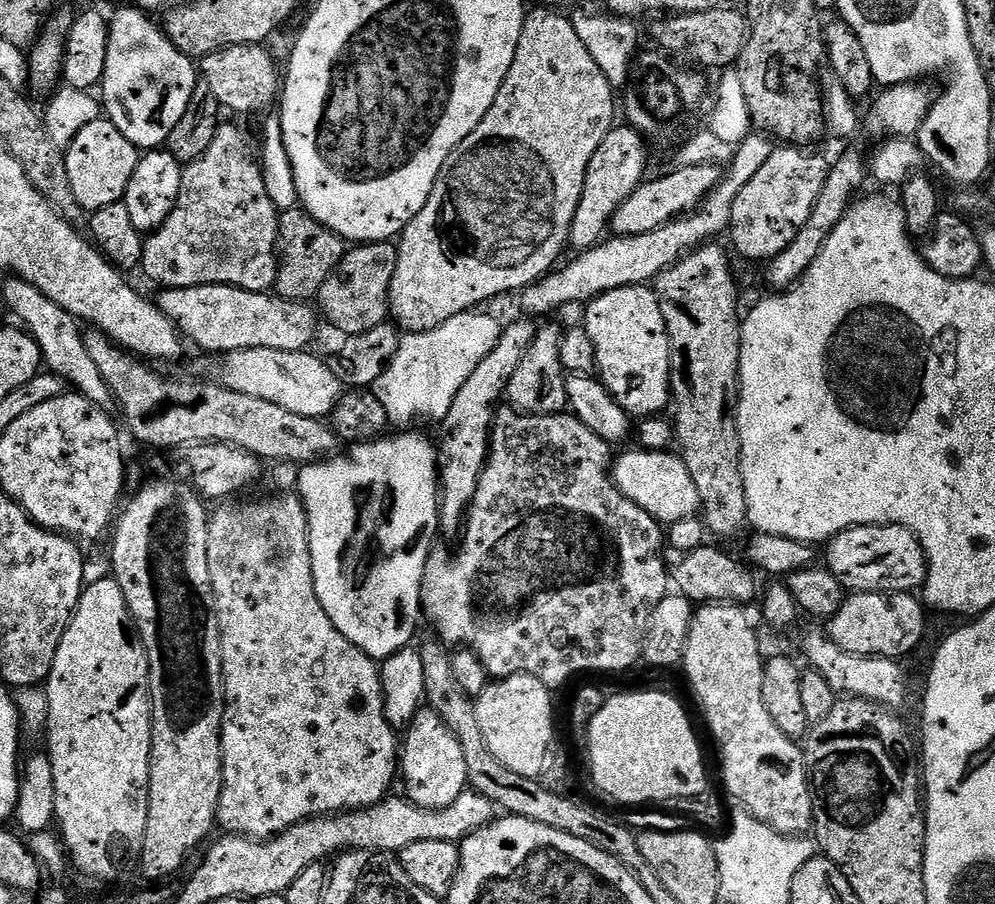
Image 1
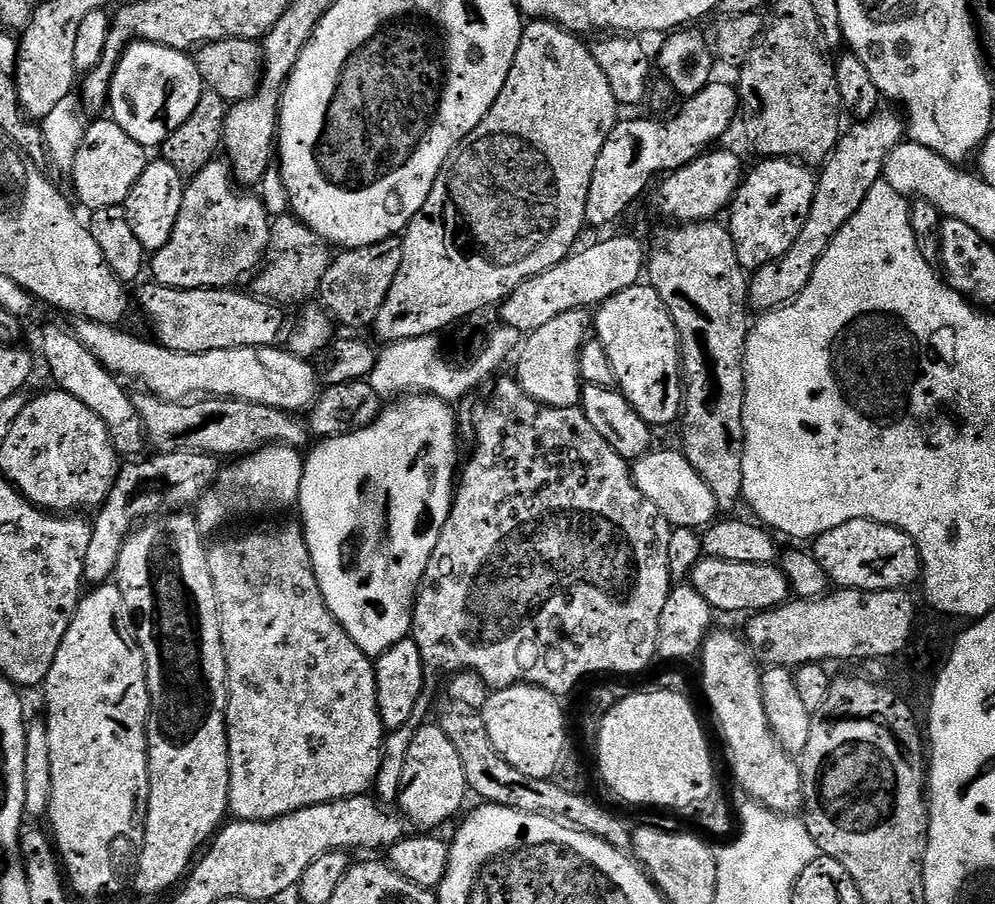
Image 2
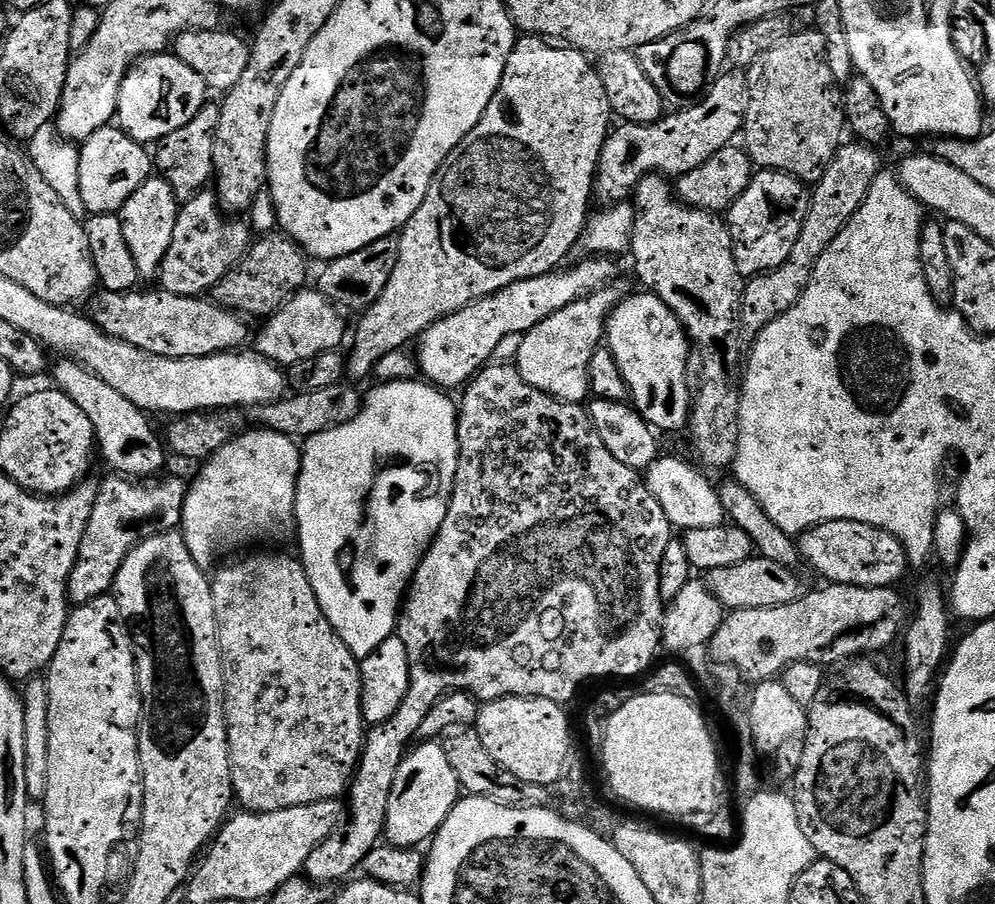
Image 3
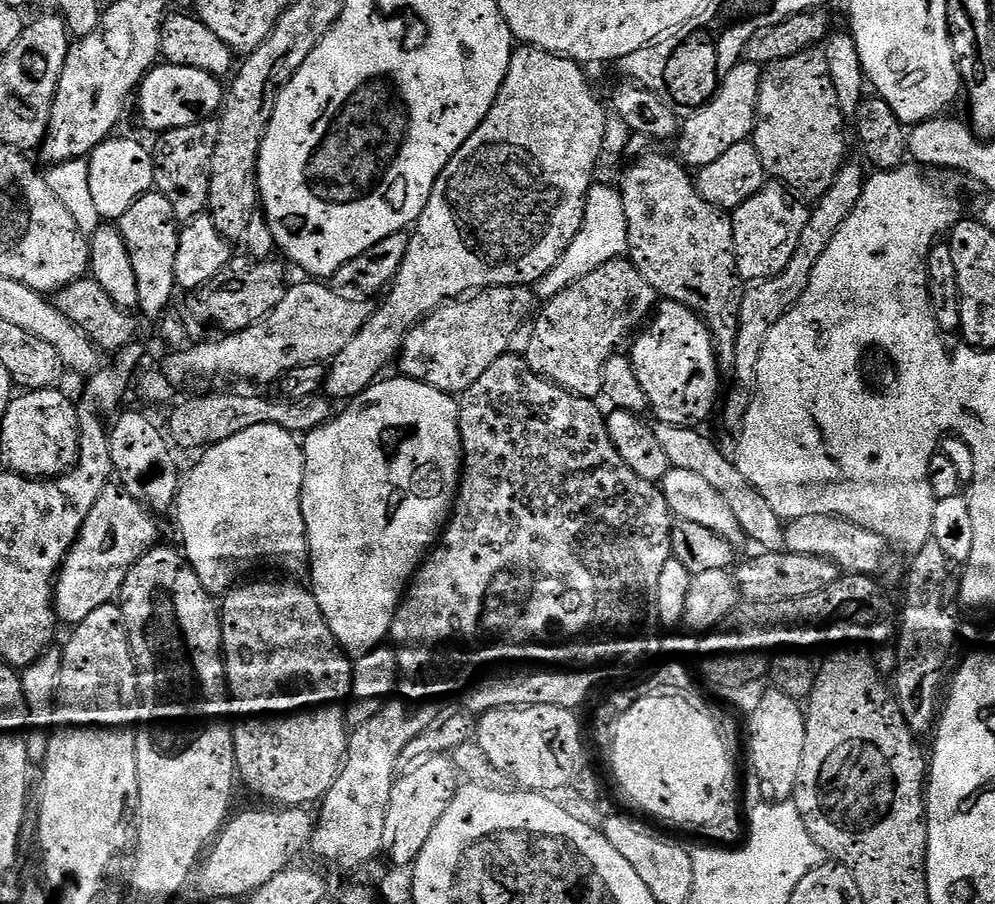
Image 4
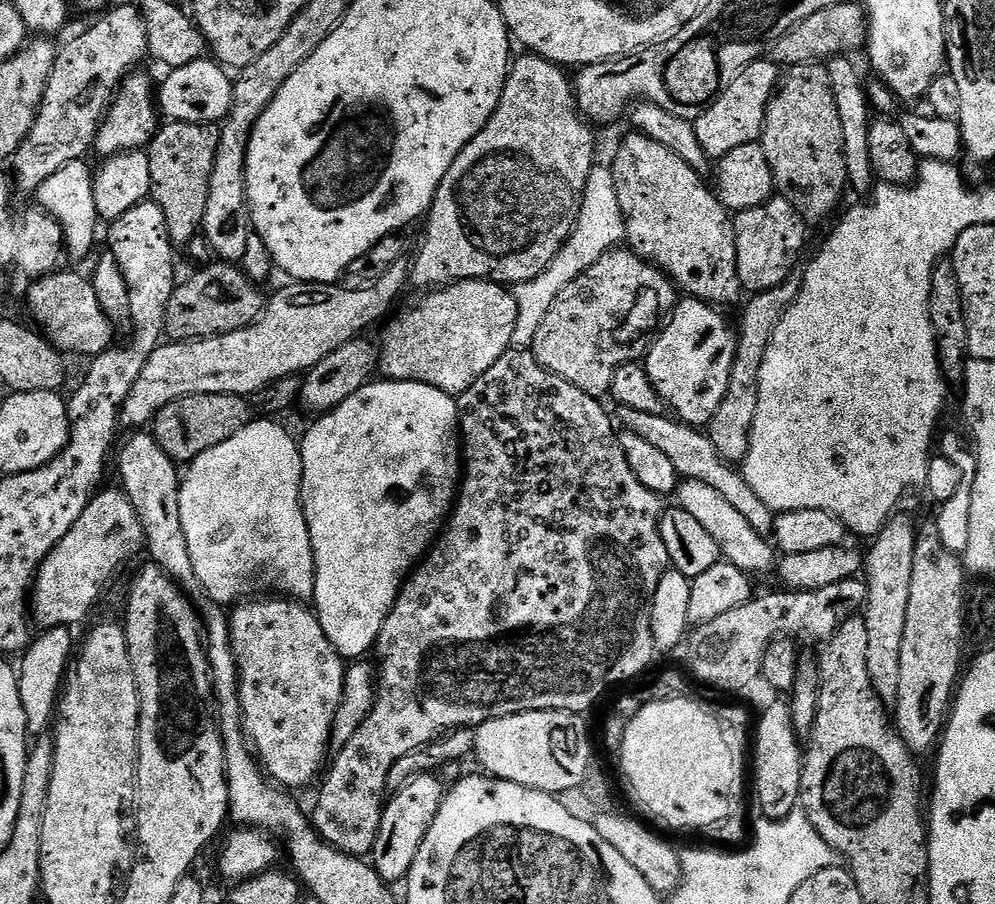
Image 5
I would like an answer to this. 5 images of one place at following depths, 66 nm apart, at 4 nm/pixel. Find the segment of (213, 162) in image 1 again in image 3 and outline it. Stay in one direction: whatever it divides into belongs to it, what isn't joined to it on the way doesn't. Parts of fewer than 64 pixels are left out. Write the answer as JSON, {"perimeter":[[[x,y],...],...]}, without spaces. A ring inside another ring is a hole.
{"perimeter":[[[205,190],[193,200],[183,201],[174,222],[174,238],[170,241],[170,250],[166,250],[166,258],[162,258],[159,287],[175,296],[203,297],[211,293],[218,281],[226,278],[229,270],[236,267],[250,251],[254,236],[249,225],[240,220],[243,219],[225,215],[215,191]]]}

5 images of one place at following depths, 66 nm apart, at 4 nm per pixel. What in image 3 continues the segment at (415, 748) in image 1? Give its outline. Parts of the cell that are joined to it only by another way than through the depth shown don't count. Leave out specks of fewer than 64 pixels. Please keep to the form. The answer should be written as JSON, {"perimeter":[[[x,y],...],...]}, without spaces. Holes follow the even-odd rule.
{"perimeter":[[[417,743],[398,766],[396,777],[390,781],[390,791],[386,799],[388,809],[384,836],[387,843],[393,848],[419,849],[427,845],[446,822],[446,818],[450,818],[454,806],[462,799],[458,774],[454,774],[454,766],[446,756],[443,743]]]}

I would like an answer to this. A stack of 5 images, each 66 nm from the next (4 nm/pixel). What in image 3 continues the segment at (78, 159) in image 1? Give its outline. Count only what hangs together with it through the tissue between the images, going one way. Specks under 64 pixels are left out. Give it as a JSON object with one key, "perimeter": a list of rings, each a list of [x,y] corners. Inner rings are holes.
{"perimeter":[[[119,126],[98,130],[89,140],[79,145],[81,162],[78,164],[78,181],[82,202],[88,214],[97,216],[107,212],[119,213],[124,203],[153,175],[154,160],[149,149],[139,144]]]}

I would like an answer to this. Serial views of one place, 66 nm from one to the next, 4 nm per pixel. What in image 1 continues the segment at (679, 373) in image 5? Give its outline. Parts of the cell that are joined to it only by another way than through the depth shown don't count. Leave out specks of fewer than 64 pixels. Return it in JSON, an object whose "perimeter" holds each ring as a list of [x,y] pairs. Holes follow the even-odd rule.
{"perimeter":[[[643,284],[622,286],[587,301],[584,310],[582,326],[594,342],[600,383],[630,417],[659,417],[672,400],[672,351],[660,297]]]}

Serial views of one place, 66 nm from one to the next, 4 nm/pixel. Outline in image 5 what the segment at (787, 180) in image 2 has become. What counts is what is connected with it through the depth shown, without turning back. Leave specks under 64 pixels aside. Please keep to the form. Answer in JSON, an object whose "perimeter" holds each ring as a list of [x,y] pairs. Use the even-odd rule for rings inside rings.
{"perimeter":[[[776,194],[764,204],[752,209],[737,211],[736,265],[741,289],[755,294],[765,292],[793,275],[796,255],[804,248],[804,227],[806,221],[798,210],[783,196]]]}

